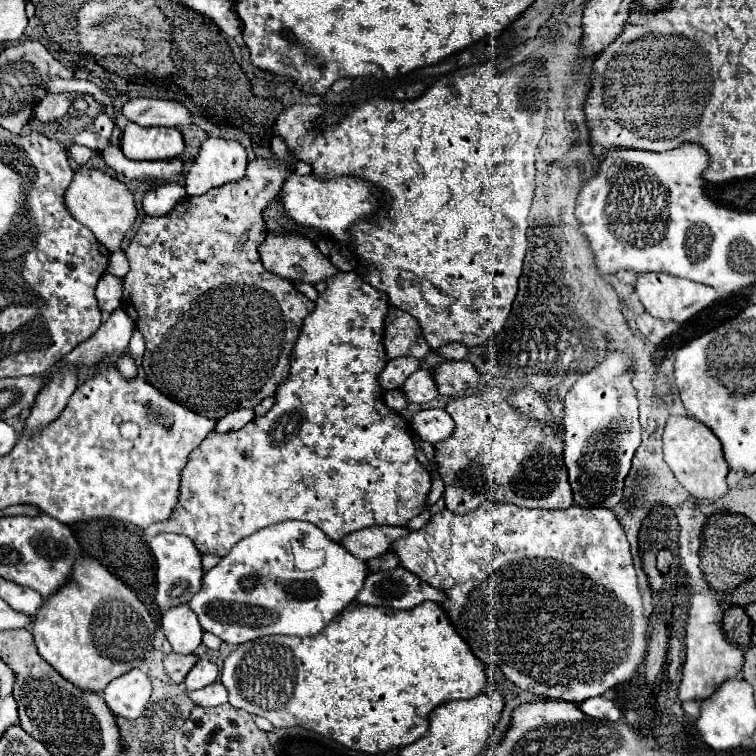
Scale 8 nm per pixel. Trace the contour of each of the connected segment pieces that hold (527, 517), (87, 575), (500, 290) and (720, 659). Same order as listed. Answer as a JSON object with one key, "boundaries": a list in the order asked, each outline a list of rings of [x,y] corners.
{"boundaries":[[[[484,502],[478,510],[468,512],[464,516],[458,516],[450,510],[442,510],[430,518],[426,526],[420,530],[410,532],[406,538],[400,538],[392,544],[392,550],[400,556],[400,564],[420,576],[424,582],[440,588],[446,592],[448,600],[442,604],[448,612],[454,628],[458,634],[468,642],[472,652],[486,664],[486,666],[498,666],[508,680],[512,680],[516,686],[520,686],[526,692],[532,692],[536,696],[548,696],[548,698],[560,698],[568,702],[582,702],[590,696],[600,696],[604,690],[626,682],[636,672],[636,666],[644,658],[646,650],[646,620],[644,620],[644,608],[642,598],[636,586],[636,570],[630,556],[630,546],[626,542],[624,530],[618,524],[614,512],[610,508],[582,508],[582,506],[570,506],[566,510],[528,510],[518,508],[514,504],[502,504],[502,502]]],[[[88,556],[76,560],[72,580],[44,602],[32,626],[38,654],[68,682],[96,694],[144,660],[154,632],[156,624],[136,594]]],[[[526,58],[524,62],[508,68],[503,72],[498,72],[491,62],[472,64],[472,66],[464,66],[458,68],[442,78],[438,78],[420,98],[414,100],[394,100],[394,98],[370,98],[362,104],[358,104],[352,112],[348,112],[340,124],[330,126],[326,132],[318,134],[312,132],[314,120],[320,118],[320,106],[306,106],[306,104],[294,104],[288,110],[284,110],[278,120],[276,120],[276,132],[284,138],[286,146],[290,146],[296,156],[302,162],[312,164],[312,172],[318,178],[334,178],[334,176],[358,176],[364,178],[376,186],[380,186],[382,190],[386,190],[386,200],[388,200],[388,208],[378,214],[368,222],[360,222],[352,228],[352,238],[356,242],[356,254],[358,258],[364,262],[366,266],[366,276],[364,280],[368,280],[374,288],[382,290],[388,294],[388,300],[392,306],[410,312],[422,326],[424,338],[426,342],[436,350],[438,346],[446,346],[450,342],[462,342],[468,348],[478,346],[482,342],[486,342],[488,338],[496,336],[502,332],[512,302],[516,298],[518,292],[518,278],[522,274],[522,264],[524,264],[524,256],[526,256],[526,228],[528,228],[528,210],[532,204],[532,196],[534,196],[534,154],[536,154],[536,146],[544,134],[544,116],[546,116],[546,106],[548,106],[548,70],[546,70],[546,62],[542,58]]],[[[696,594],[692,598],[688,610],[688,624],[686,624],[686,660],[682,666],[682,682],[678,692],[680,700],[706,700],[716,692],[716,688],[720,688],[722,682],[742,676],[742,666],[744,666],[742,650],[730,646],[724,640],[718,612],[720,608],[710,596]]]]}

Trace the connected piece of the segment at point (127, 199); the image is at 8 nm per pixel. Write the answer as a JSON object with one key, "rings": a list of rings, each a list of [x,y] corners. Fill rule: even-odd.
{"rings":[[[84,166],[74,174],[74,180],[66,190],[66,206],[72,212],[72,216],[84,226],[88,226],[98,238],[98,242],[102,242],[110,252],[116,252],[120,248],[124,236],[132,230],[138,218],[134,194],[126,188],[124,182],[112,178],[106,172]]]}

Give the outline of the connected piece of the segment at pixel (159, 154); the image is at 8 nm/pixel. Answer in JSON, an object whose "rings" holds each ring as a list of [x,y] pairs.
{"rings":[[[128,122],[120,148],[130,160],[172,160],[182,156],[184,138],[178,128],[144,128]]]}

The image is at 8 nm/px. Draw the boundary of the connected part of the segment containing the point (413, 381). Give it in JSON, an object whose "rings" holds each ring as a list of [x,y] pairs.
{"rings":[[[420,368],[412,376],[408,376],[402,390],[406,392],[408,400],[416,404],[424,404],[440,396],[436,390],[436,382],[432,382],[432,368]]]}

